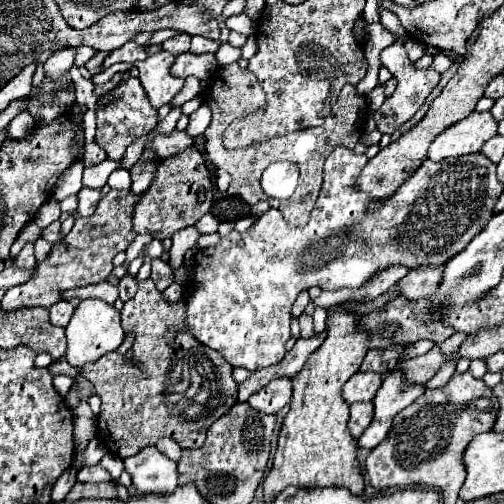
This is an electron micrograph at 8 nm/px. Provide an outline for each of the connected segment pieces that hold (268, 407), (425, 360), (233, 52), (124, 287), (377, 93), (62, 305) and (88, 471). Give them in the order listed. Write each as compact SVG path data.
M274 378L268 386L254 392L254 396L248 398L248 404L260 412L276 414L282 410L292 396L292 380L290 378Z
M434 346L424 356L418 356L418 358L406 360L406 362L400 362L398 368L406 370L406 374L410 372L410 378L414 378L416 382L428 382L438 372L438 368L442 368L442 364L446 364L446 362L448 362L448 358L440 350L440 346Z
M230 44L220 46L220 50L216 52L216 60L218 60L218 64L238 62L238 60L240 60L240 48L234 48L234 46L230 46Z
M126 274L124 278L120 278L120 282L118 282L120 300L122 300L122 302L126 302L130 296L134 296L134 294L136 294L136 288L138 288L138 282L136 282L136 278L134 278L134 276Z
M384 84L377 85L368 95L369 108L371 111L376 111L386 99L384 96Z
M60 300L50 306L50 324L54 326L66 326L70 322L70 316L74 312L74 306L66 300Z
M84 466L76 478L78 482L108 482L110 474L100 466Z

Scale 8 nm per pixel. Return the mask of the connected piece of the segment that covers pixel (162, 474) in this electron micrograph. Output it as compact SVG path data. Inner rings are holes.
M144 448L144 482L134 482L138 494L168 496L178 488L176 462L166 458L158 448Z

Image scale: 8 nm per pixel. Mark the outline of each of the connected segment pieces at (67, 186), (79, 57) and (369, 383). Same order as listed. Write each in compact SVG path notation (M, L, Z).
M74 162L74 166L66 168L66 174L62 174L62 178L58 178L56 186L54 186L54 198L56 200L64 200L66 196L78 194L78 190L82 188L82 162Z
M78 46L76 48L76 66L78 68L82 68L82 66L86 66L86 62L90 60L90 58L94 58L98 54L98 50L94 50L94 48L90 48L90 46Z
M356 372L342 388L342 398L348 404L354 402L372 402L374 394L378 392L378 386L382 384L382 376L368 372L368 374L360 374Z

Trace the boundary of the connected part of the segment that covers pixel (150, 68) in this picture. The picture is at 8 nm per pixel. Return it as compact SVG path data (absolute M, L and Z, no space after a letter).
M160 50L158 54L152 54L146 60L134 64L140 70L142 88L148 94L148 100L150 100L150 104L154 108L170 104L172 98L184 86L182 78L174 78L170 74L172 62L174 62L174 56L166 54L164 50Z

